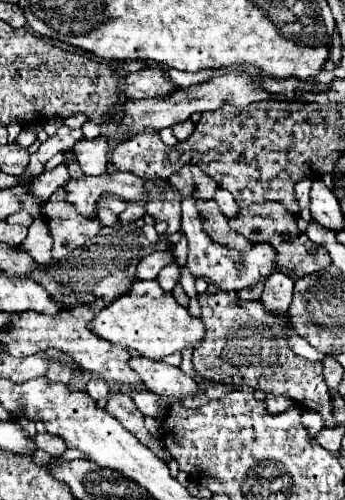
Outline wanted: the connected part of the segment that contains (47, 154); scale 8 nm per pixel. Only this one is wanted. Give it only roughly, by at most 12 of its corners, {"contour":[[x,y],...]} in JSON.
{"contour":[[60,127],[30,157],[28,177],[42,173],[42,165],[82,139],[82,131]]}

